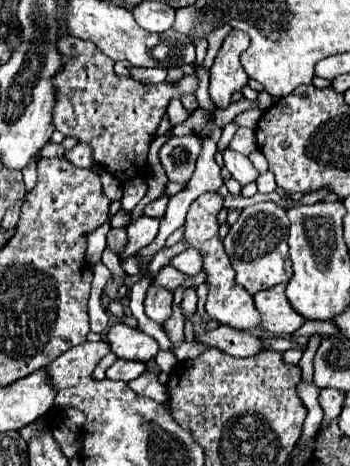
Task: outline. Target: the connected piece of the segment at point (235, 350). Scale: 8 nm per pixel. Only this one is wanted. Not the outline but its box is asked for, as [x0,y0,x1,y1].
[199,327,263,357]

